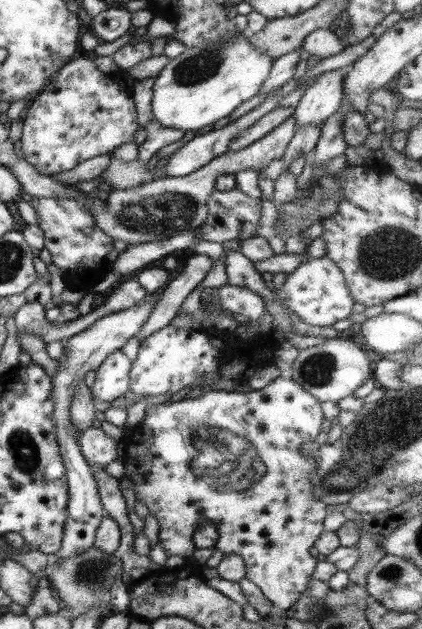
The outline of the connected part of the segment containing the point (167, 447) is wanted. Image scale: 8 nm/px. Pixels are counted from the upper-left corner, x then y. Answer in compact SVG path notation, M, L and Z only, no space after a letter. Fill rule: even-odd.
M276 379L259 390L247 392L210 390L194 399L180 399L172 403L148 405L145 417L123 437L124 454L120 458L124 472L116 482L122 494L130 494L133 500L141 501L158 522L158 539L167 556L188 557L195 548L192 541L198 524L203 520L214 522L219 540L215 544L223 555L236 554L245 562L245 577L258 587L272 609L279 613L290 613L290 607L301 596L313 571L316 558L309 554L309 548L323 532L322 523L326 505L312 497L312 482L308 478L316 471L312 457L298 453L301 443L316 440L322 424L321 402L302 390L293 380ZM201 426L215 426L233 436L244 438L262 461L266 472L262 479L242 490L240 494L216 492L192 471L190 464L197 457L197 448L191 439Z

